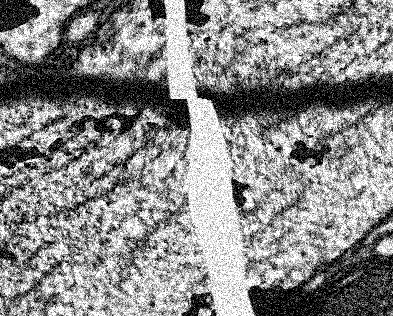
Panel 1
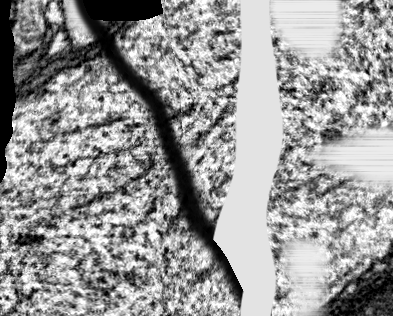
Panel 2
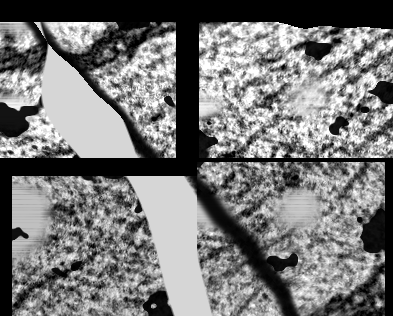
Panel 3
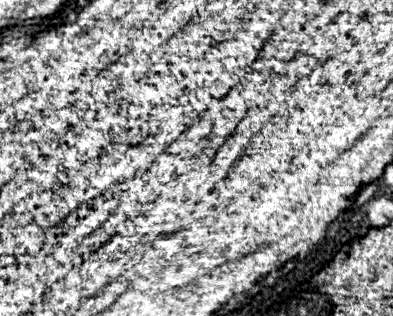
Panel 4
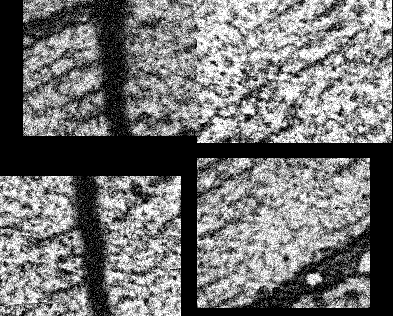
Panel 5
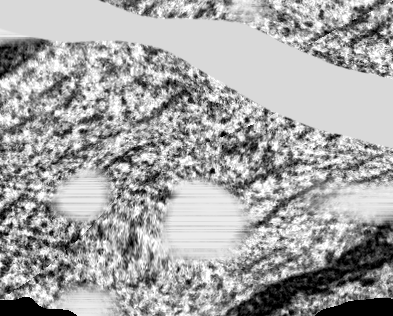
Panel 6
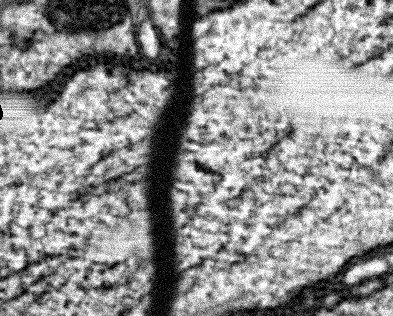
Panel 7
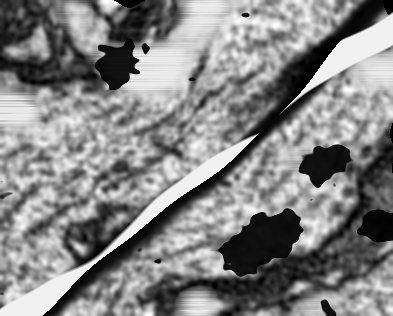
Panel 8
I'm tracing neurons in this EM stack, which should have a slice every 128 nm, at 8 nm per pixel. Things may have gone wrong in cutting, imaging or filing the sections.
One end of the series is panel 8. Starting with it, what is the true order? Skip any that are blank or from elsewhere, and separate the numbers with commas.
8, 7, 6, 5, 4, 3, 2, 1

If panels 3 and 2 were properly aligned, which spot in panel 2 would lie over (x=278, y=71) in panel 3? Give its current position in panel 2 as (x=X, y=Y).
(x=229, y=19)

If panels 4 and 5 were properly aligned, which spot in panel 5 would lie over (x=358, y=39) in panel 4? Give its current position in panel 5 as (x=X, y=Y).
(x=345, y=86)

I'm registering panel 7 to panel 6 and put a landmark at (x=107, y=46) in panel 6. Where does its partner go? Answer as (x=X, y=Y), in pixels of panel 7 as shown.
(x=143, y=86)

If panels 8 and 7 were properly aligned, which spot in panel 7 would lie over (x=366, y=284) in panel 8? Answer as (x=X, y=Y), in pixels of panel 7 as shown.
(x=382, y=292)

